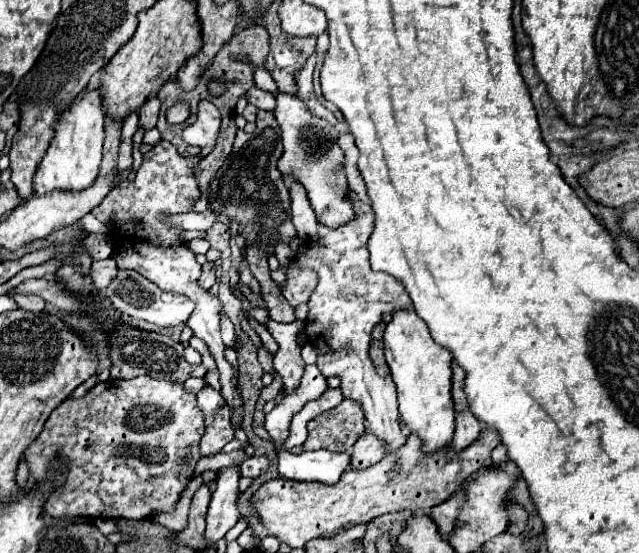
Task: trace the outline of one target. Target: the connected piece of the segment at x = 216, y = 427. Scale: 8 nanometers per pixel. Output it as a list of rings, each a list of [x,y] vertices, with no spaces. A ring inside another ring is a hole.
[[[204,387],[198,395],[198,407],[204,411],[206,417],[206,433],[200,441],[200,453],[202,457],[220,451],[226,443],[234,439],[234,429],[230,423],[230,411],[222,399],[222,395],[212,389]]]

